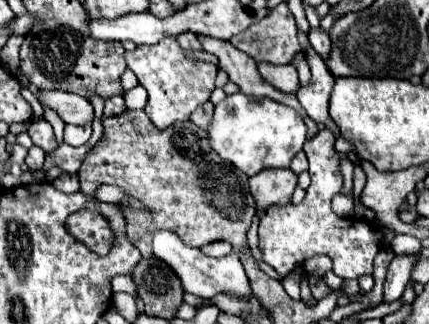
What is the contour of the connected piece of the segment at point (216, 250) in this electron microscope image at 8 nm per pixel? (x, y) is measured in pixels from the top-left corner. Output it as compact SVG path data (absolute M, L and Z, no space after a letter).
M214 241L204 245L201 251L209 257L219 258L229 255L232 252L232 246L226 241Z

